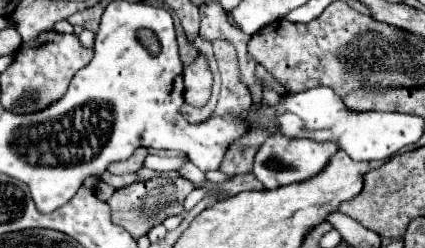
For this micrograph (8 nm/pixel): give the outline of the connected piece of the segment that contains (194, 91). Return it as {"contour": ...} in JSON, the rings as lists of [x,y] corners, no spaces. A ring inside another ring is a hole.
{"contour":[[[197,57],[189,67],[185,67],[183,75],[185,75],[185,101],[195,107],[205,105],[209,101],[213,83],[207,61],[203,57]]]}

